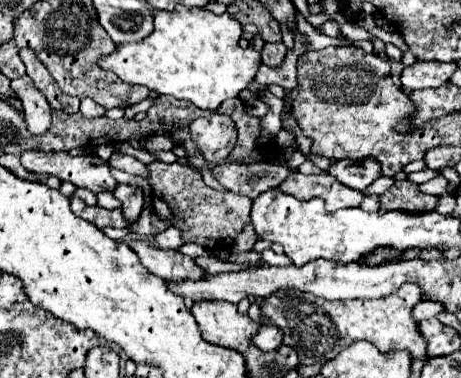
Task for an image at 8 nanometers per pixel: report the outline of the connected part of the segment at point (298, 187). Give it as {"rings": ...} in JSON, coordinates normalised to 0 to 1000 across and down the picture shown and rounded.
{"rings":[[[631,458],[605,495],[610,511],[636,516],[644,526],[679,526],[692,521],[709,537],[709,558],[753,553],[753,548],[779,548],[787,532],[783,505],[766,505],[727,474],[714,474],[705,458],[696,463],[657,463],[657,458]]]}

